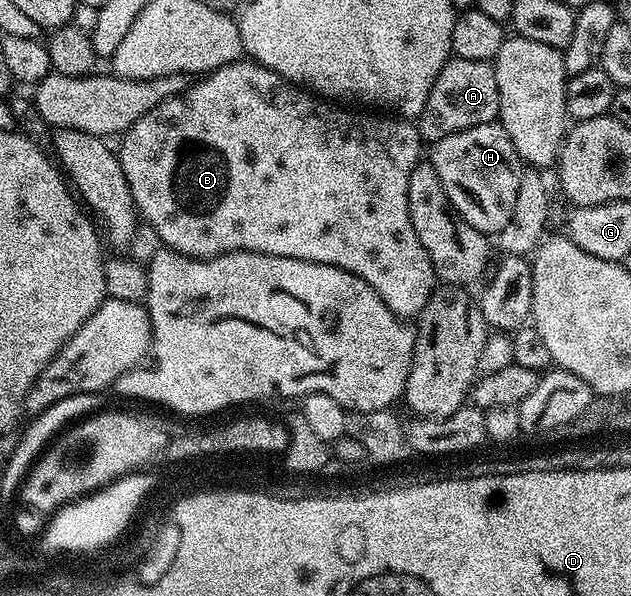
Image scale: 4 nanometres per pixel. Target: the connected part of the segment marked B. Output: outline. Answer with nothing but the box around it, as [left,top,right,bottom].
[118,60,437,319]

